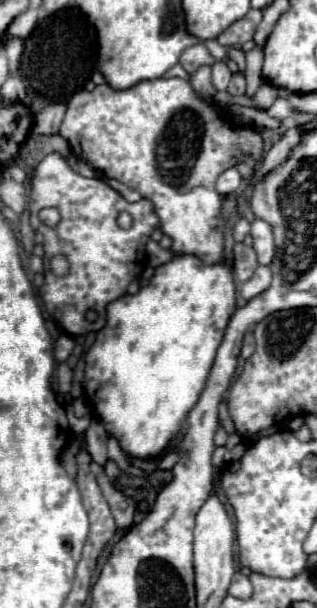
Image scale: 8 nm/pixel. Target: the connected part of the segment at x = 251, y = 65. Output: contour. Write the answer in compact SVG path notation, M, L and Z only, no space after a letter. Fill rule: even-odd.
M254 46L252 50L246 52L246 72L244 72L248 82L246 96L254 96L258 86L262 84L262 60L264 60L262 46Z

